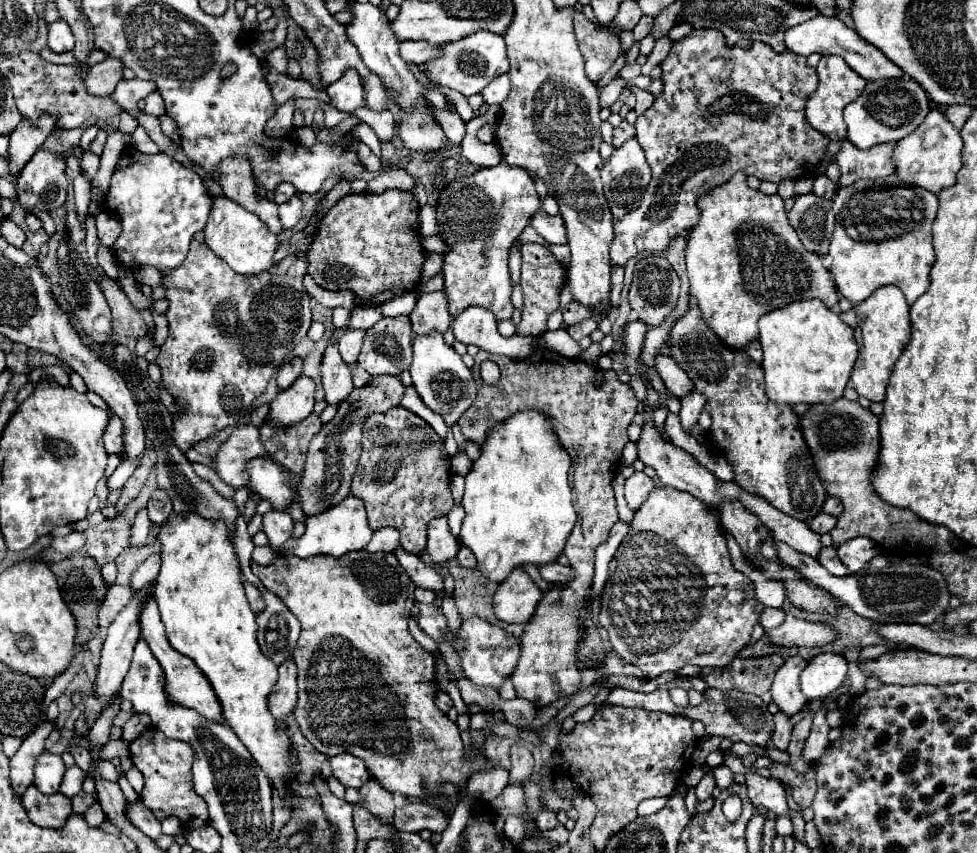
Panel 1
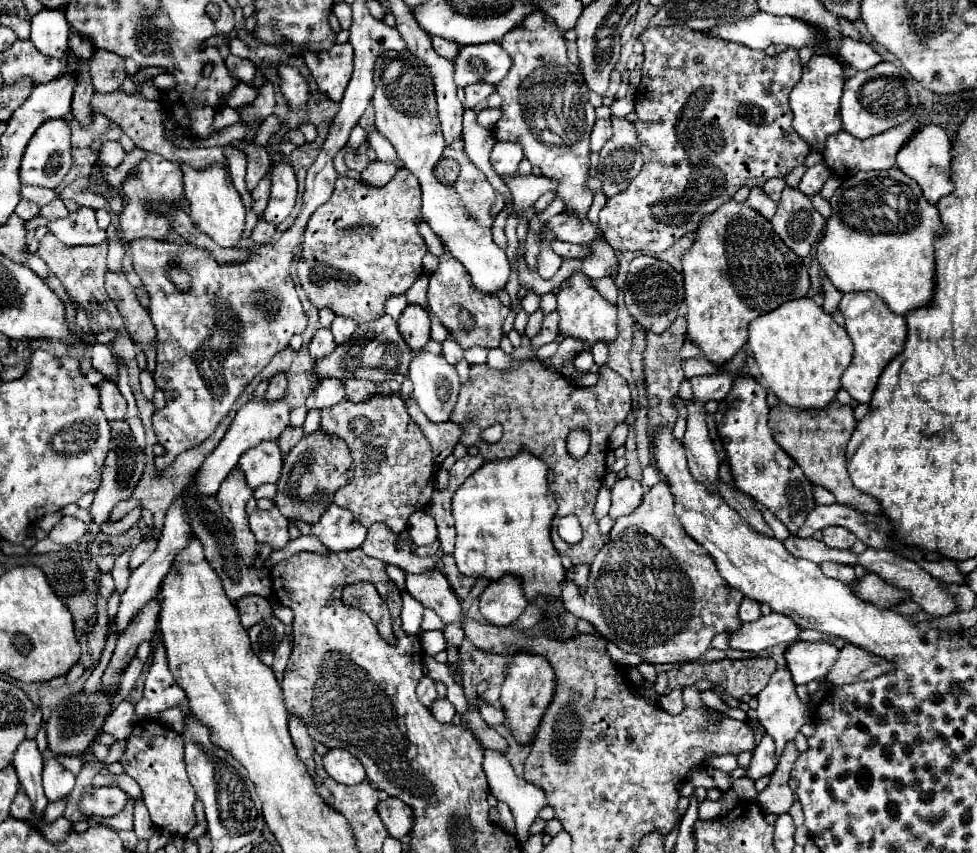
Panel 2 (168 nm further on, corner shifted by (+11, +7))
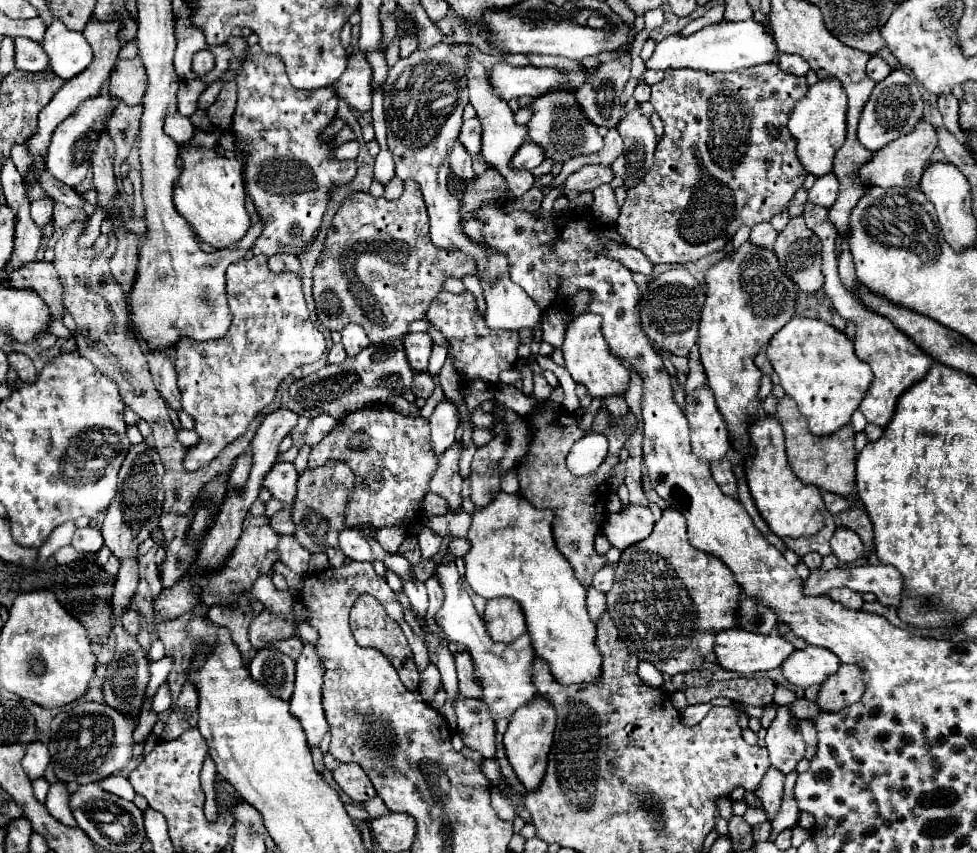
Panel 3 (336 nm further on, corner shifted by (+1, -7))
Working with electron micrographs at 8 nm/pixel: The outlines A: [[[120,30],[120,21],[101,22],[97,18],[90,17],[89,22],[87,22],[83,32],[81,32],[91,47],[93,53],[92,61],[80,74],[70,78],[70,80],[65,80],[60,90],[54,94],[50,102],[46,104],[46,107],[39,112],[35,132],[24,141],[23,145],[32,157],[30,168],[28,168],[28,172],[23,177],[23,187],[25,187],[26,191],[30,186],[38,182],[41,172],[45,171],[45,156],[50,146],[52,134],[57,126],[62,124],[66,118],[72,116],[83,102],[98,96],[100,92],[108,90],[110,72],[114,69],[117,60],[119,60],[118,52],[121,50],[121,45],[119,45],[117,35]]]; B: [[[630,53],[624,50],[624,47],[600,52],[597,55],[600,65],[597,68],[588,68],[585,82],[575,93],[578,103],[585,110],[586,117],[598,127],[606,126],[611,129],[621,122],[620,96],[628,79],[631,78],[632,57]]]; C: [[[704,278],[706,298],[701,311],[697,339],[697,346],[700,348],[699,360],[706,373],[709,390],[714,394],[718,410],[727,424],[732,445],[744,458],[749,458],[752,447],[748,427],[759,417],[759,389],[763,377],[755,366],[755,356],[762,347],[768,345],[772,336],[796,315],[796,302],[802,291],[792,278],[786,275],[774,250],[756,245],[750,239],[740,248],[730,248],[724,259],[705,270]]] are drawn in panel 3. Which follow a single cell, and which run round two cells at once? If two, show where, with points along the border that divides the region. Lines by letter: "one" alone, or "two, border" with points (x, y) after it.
A: one
B: one
C: one

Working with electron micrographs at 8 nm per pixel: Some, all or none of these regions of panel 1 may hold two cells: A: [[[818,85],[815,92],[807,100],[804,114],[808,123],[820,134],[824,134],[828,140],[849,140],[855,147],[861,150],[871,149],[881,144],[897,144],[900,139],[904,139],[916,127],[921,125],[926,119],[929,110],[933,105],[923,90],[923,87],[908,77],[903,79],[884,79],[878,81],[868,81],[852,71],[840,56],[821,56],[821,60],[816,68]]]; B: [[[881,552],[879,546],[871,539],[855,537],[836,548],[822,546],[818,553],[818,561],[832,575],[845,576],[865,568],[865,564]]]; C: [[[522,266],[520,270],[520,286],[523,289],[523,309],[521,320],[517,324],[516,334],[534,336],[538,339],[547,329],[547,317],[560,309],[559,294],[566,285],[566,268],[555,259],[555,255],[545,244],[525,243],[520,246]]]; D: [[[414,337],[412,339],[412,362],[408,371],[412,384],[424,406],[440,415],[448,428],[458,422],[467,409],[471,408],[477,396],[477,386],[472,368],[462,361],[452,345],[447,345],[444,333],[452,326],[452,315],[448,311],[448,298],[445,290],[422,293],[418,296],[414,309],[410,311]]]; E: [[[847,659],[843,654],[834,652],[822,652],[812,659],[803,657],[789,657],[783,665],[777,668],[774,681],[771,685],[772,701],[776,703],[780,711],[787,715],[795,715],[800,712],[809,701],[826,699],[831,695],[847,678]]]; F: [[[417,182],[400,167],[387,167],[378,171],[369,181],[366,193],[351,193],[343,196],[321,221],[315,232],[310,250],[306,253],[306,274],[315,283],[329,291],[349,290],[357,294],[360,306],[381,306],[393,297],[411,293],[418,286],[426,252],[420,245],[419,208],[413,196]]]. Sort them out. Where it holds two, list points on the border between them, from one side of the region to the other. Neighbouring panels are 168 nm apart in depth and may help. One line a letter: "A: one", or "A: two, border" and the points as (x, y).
A: two, border (868, 82), (858, 97), (843, 110), (846, 138)
B: two, border (836, 548), (839, 561), (850, 573)
C: one
D: two, border (414, 334), (428, 333), (433, 329), (443, 334)
E: two, border (808, 661), (799, 676), (800, 691), (808, 701)
F: two, border (367, 192), (380, 193), (392, 188), (411, 192)

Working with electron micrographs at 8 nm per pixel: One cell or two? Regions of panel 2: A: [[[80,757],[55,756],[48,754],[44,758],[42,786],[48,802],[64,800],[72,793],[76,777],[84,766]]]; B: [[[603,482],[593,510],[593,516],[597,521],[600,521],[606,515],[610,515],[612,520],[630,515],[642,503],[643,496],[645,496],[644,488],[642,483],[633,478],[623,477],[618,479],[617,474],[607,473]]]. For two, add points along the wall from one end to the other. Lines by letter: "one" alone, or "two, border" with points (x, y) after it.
A: two, border (54, 757), (65, 767), (75, 774)
B: two, border (617, 478), (610, 488), (608, 514)

